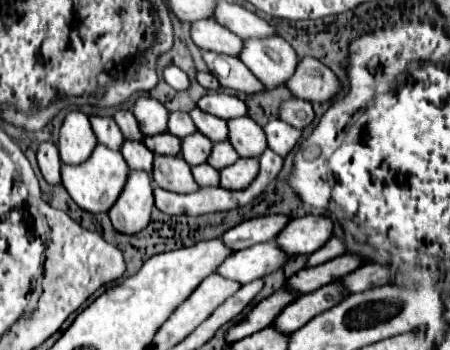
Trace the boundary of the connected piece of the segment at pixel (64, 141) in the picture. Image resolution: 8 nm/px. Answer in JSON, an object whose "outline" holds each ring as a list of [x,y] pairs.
{"outline":[[[70,111],[60,125],[60,159],[68,165],[78,165],[84,157],[90,157],[96,147],[96,135],[90,129],[90,121],[82,111]]]}

